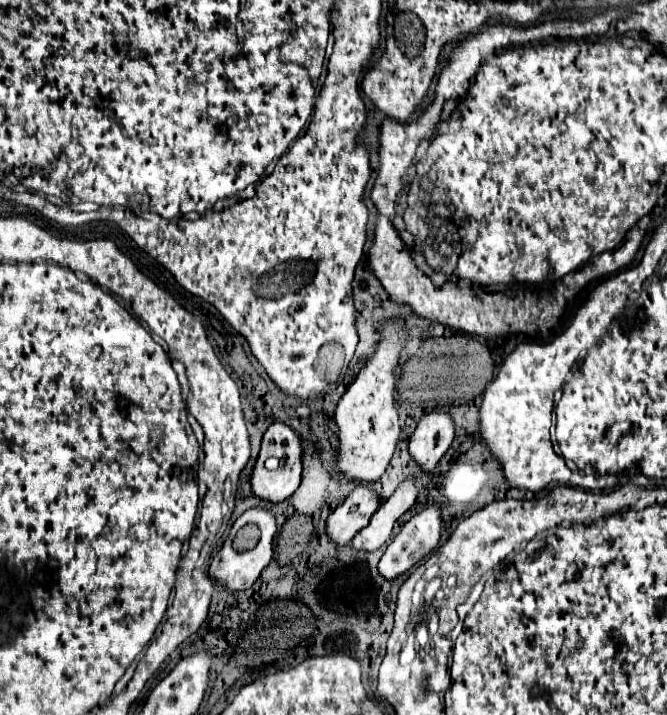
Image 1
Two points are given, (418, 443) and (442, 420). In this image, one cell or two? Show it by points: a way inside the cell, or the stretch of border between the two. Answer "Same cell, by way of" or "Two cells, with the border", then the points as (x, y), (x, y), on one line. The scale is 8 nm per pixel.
Same cell, by way of (428, 436)

